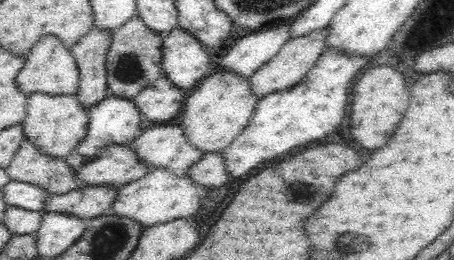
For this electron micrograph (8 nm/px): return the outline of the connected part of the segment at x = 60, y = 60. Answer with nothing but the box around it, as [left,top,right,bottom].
[16,35,80,96]

